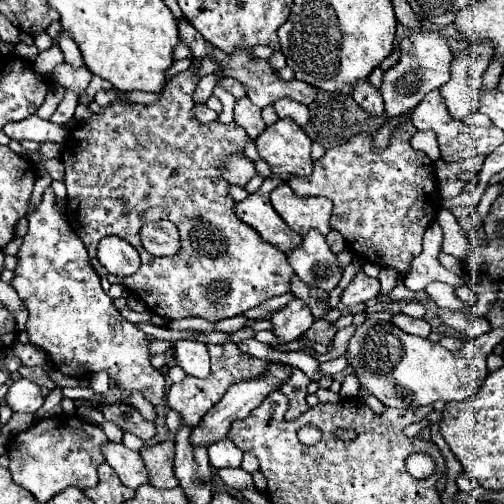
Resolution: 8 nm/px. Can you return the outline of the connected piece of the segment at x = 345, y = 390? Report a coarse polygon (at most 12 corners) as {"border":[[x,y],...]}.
{"border":[[348,374],[342,382],[340,396],[356,398],[360,382],[356,374]]}

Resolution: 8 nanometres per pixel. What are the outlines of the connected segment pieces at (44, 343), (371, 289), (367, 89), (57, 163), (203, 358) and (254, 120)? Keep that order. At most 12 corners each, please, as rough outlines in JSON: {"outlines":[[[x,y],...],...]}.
{"outlines":[[[52,188],[10,284],[30,344],[66,376],[108,372],[162,404],[146,334],[124,320]],[[362,270],[342,292],[342,304],[364,304],[380,294],[380,282]],[[368,82],[356,84],[352,98],[368,114],[384,116],[380,92]],[[60,158],[43,160],[53,180],[64,180],[64,165]],[[180,340],[176,364],[194,378],[206,378],[210,356],[206,344]],[[248,96],[236,100],[234,122],[256,138],[266,128]]]}

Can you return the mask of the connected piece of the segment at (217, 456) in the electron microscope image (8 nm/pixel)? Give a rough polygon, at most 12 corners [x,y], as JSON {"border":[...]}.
{"border":[[228,438],[210,444],[214,468],[238,468],[240,448]]}

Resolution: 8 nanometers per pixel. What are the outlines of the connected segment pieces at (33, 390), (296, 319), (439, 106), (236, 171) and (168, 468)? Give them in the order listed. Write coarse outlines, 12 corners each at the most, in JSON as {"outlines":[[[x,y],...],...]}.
{"outlines":[[[28,378],[10,384],[6,402],[14,412],[34,414],[44,404]],[[294,298],[270,316],[280,344],[300,338],[314,322]],[[438,90],[412,110],[412,124],[436,132],[444,162],[488,156],[500,146],[472,142],[470,128],[446,112]],[[230,156],[224,178],[246,186],[256,176],[254,164],[244,156]],[[174,442],[140,450],[156,488],[176,488]]]}

